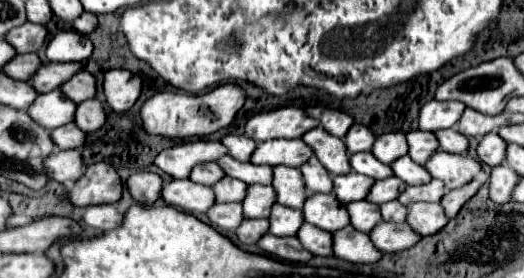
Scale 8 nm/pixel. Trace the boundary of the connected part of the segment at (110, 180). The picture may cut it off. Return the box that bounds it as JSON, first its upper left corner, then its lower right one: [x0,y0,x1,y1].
[67,162,123,206]

